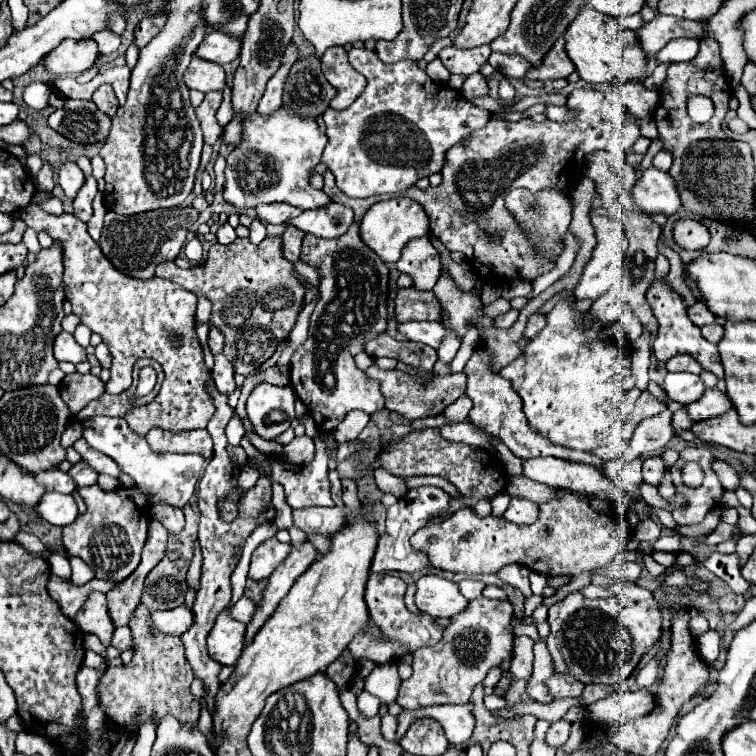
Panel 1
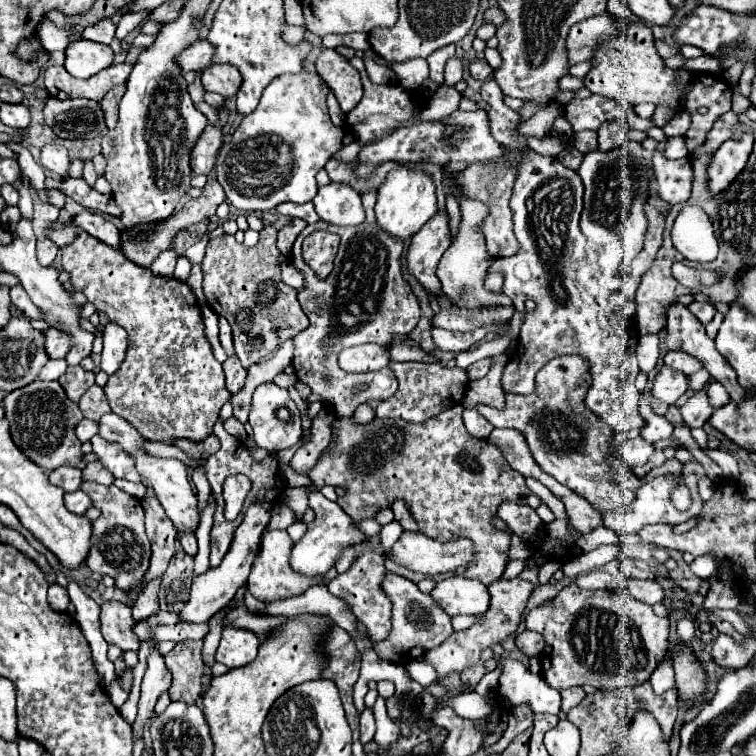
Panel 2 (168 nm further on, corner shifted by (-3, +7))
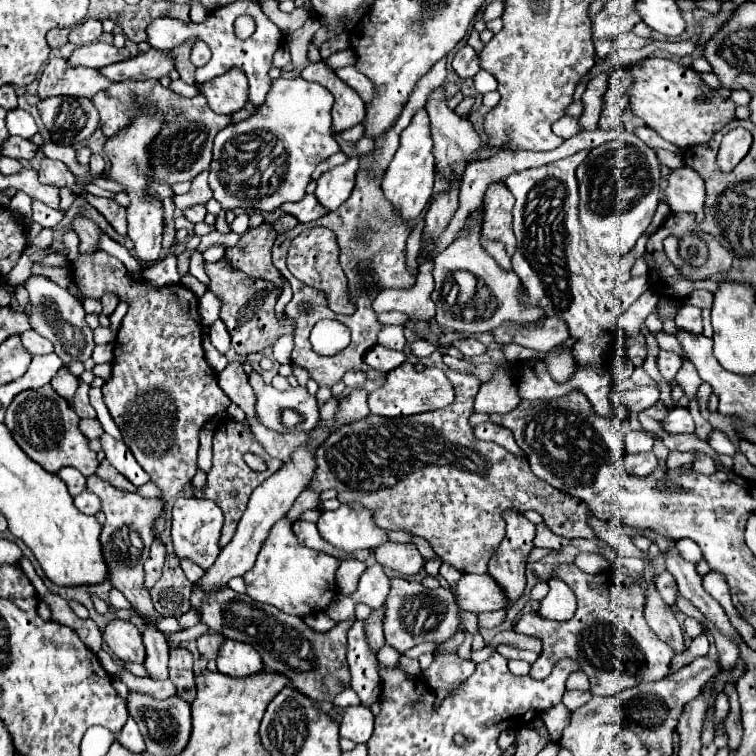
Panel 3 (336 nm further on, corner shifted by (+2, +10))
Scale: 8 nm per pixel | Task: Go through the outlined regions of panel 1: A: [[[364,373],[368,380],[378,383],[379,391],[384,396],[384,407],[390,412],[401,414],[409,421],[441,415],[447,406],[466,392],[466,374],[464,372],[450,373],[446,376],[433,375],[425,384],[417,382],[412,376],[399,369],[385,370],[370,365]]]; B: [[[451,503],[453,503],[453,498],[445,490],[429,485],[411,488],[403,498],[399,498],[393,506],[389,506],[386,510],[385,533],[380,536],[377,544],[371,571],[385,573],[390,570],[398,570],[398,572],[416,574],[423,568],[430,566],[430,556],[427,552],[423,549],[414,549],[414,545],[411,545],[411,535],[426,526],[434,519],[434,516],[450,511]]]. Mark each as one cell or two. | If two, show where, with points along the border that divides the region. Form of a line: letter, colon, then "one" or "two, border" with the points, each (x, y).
A: one
B: one

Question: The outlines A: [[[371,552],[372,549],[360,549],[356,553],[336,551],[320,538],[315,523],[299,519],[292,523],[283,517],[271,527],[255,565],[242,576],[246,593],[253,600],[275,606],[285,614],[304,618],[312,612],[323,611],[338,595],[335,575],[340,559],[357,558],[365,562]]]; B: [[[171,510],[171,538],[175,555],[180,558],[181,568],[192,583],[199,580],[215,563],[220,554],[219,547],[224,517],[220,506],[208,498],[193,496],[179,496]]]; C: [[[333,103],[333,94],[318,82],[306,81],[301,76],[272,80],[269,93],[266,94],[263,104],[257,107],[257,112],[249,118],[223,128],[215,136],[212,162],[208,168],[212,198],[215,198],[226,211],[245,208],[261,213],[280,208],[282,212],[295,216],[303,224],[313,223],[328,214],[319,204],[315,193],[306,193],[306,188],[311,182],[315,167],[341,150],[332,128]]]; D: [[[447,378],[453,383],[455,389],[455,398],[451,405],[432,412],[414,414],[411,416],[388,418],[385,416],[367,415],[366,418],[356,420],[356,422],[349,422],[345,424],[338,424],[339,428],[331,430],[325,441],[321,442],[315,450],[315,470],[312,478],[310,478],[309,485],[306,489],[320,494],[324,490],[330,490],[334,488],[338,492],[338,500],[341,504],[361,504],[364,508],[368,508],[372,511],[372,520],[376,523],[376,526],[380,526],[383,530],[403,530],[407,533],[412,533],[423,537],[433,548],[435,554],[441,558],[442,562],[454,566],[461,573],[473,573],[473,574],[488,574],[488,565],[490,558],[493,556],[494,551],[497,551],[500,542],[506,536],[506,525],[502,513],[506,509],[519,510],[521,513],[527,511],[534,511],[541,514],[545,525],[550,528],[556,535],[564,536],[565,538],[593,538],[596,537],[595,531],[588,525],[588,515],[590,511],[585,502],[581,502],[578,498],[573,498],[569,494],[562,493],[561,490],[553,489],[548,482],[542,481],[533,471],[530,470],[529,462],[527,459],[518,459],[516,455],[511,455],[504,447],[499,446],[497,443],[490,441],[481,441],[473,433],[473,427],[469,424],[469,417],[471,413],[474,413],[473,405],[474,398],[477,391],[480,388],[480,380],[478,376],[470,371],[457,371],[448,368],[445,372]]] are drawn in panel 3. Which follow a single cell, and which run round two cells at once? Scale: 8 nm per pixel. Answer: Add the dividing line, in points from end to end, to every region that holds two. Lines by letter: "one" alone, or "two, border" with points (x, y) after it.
A: two, border (292, 523), (291, 530), (295, 537), (304, 545), (319, 551), (325, 551), (339, 559)
B: two, border (180, 559), (182, 557), (190, 557), (204, 570)
C: two, border (306, 193), (297, 201), (287, 201), (280, 207)
D: one

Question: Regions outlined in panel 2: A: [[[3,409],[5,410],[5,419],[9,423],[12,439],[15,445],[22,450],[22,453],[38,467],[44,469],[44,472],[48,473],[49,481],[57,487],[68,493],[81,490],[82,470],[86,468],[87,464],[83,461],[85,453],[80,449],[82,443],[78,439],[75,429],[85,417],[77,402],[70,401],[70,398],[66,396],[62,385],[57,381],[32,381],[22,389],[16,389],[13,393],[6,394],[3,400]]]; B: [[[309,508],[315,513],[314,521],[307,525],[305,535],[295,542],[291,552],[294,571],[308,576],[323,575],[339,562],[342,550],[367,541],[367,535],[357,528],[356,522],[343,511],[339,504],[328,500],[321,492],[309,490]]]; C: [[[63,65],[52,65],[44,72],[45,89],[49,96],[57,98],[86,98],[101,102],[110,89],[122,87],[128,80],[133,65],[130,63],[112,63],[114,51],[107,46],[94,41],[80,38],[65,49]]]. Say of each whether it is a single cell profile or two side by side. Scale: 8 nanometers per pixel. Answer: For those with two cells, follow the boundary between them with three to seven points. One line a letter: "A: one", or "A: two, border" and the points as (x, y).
A: two, border (81, 470), (76, 466), (63, 465), (54, 468), (48, 473)
B: one
C: two, border (113, 63), (85, 78), (73, 76), (62, 66)

